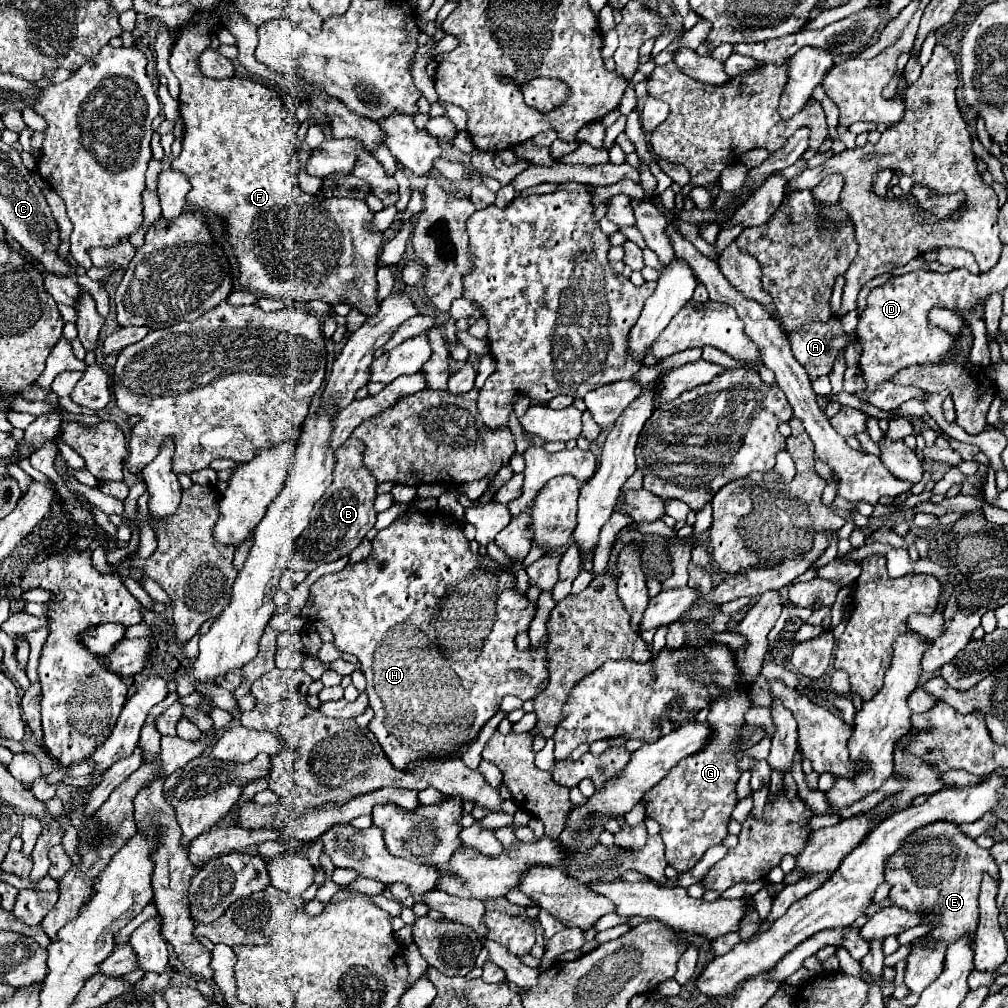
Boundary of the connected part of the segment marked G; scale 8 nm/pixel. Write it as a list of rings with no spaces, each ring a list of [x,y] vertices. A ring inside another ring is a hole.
[[[745,693],[721,695],[709,709],[707,723],[709,727],[713,727],[709,743],[705,743],[705,747],[697,755],[691,755],[689,759],[677,763],[677,767],[673,767],[657,785],[645,791],[641,799],[647,817],[655,819],[661,827],[661,839],[667,849],[667,863],[679,873],[693,869],[709,847],[721,845],[729,835],[727,825],[731,821],[735,805],[739,803],[735,787],[741,771],[737,763],[743,759],[745,751],[741,731],[745,729],[745,711],[749,707],[751,705]]]

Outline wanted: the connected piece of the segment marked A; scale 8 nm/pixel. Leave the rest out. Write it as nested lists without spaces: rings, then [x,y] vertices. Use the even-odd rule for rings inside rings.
[[[831,317],[827,323],[805,323],[805,327],[799,327],[797,331],[785,331],[785,337],[789,339],[793,357],[805,367],[811,381],[821,375],[829,375],[839,351],[849,345],[849,335],[843,331],[841,319],[837,317]]]

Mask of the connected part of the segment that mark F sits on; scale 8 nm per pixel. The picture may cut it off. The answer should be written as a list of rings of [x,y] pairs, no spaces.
[[[217,11],[197,13],[179,31],[181,35],[169,57],[169,67],[181,85],[179,111],[183,119],[183,149],[181,155],[171,161],[171,167],[183,173],[191,183],[187,207],[191,211],[207,211],[223,221],[225,237],[233,247],[233,255],[239,265],[241,287],[273,299],[281,297],[291,303],[307,303],[311,299],[319,299],[329,305],[347,303],[367,319],[377,315],[379,301],[375,275],[385,239],[381,231],[371,229],[375,213],[361,199],[321,199],[301,191],[297,181],[299,157],[295,141],[299,121],[273,89],[245,77],[215,81],[197,71],[195,59],[209,45],[217,21]]]

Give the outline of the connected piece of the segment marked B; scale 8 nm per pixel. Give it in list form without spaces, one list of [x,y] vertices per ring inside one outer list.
[[[349,437],[337,451],[335,451],[335,471],[333,471],[333,483],[327,487],[329,491],[319,499],[317,507],[313,509],[313,519],[309,527],[301,533],[301,537],[295,543],[291,569],[293,571],[313,571],[323,563],[337,561],[341,557],[347,557],[367,535],[367,531],[375,525],[375,509],[373,501],[377,497],[375,489],[377,483],[373,475],[365,469],[361,459],[363,443],[355,437]]]

